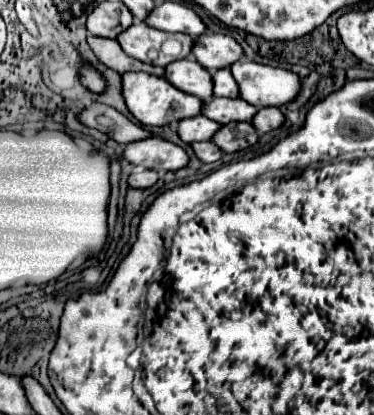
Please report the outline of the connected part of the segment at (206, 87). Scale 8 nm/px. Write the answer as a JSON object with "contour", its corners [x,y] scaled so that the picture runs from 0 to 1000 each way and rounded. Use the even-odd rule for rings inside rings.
{"contour":[[[484,142],[452,152],[441,161],[441,190],[473,214],[521,229],[543,243],[559,243],[570,234],[564,176],[548,161],[537,161],[521,142]]]}

